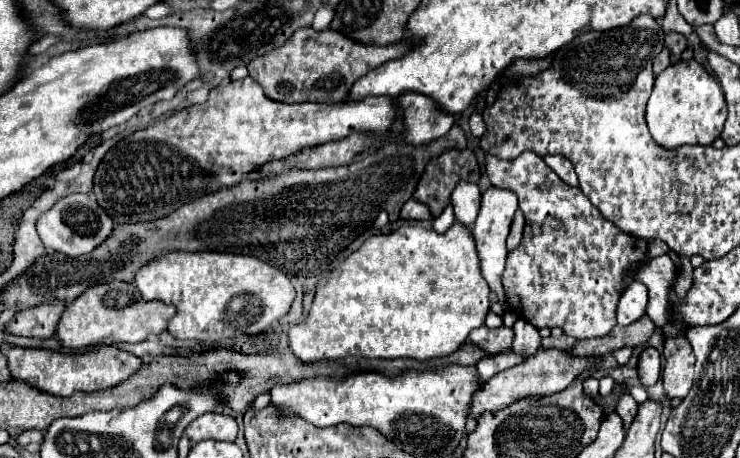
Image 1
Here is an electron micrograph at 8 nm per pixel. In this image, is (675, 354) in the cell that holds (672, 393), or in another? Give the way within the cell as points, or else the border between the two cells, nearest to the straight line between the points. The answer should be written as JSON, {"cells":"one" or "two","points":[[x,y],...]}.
{"cells":"one","points":[[680,375]]}

